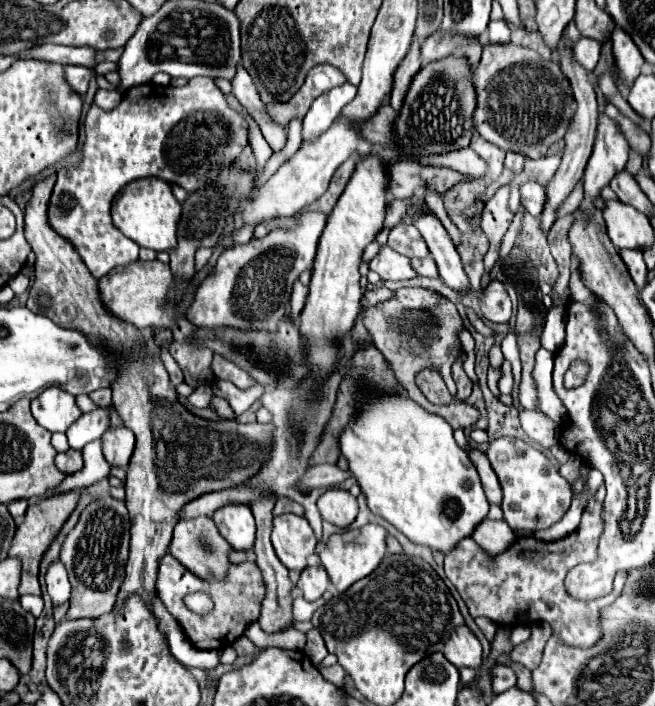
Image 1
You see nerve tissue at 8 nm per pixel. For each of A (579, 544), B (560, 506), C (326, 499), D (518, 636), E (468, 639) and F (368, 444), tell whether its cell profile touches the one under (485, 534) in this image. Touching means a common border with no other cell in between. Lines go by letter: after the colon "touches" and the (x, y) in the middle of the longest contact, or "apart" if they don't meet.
A: touches (486, 551)
B: touches (509, 525)
C: apart
D: apart
E: apart
F: touches (477, 525)

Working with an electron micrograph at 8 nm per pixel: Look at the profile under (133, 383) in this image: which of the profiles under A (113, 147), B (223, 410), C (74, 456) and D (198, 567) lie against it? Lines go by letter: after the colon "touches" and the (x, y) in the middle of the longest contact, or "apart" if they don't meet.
A: touches (64, 237)
B: touches (227, 418)
C: apart
D: touches (172, 536)

